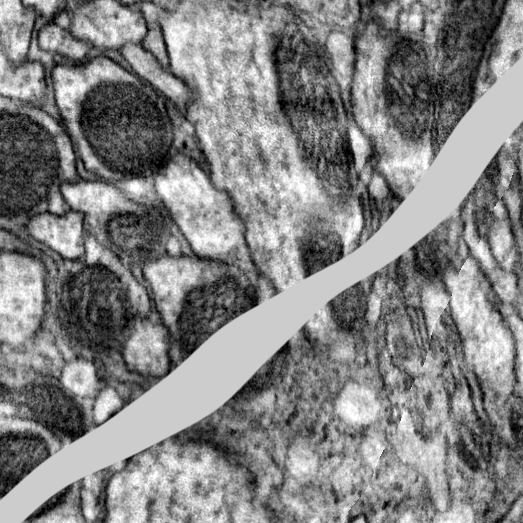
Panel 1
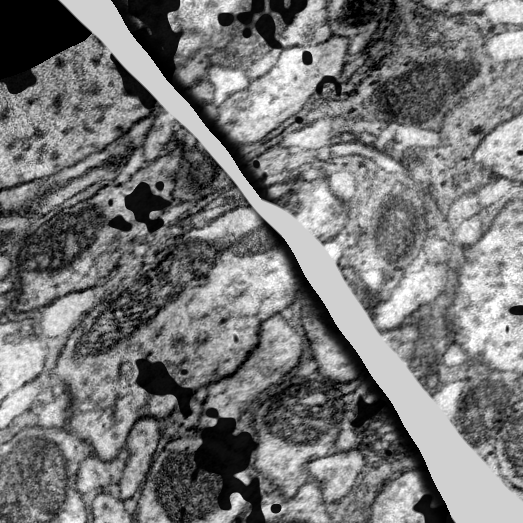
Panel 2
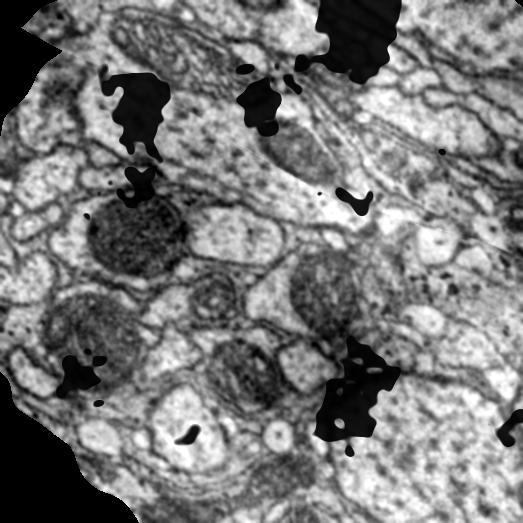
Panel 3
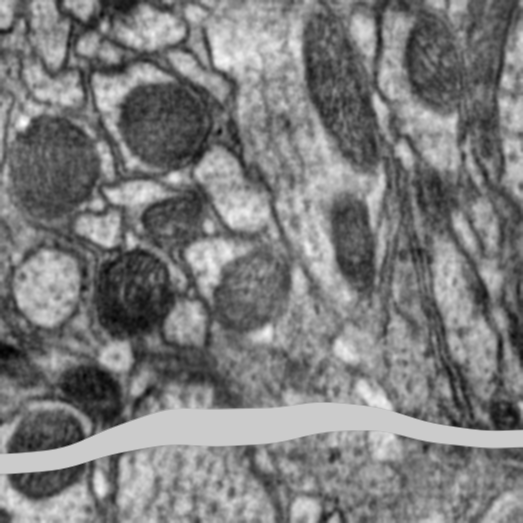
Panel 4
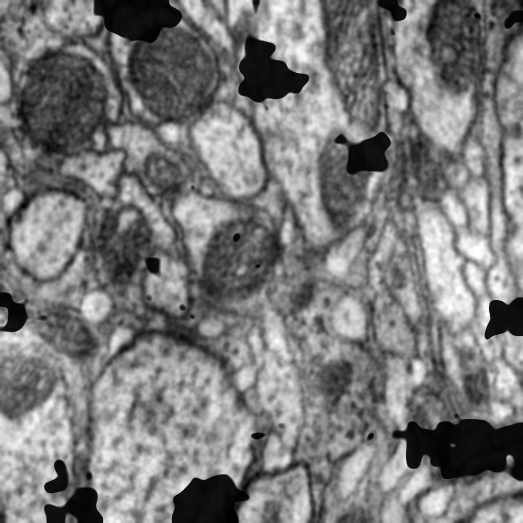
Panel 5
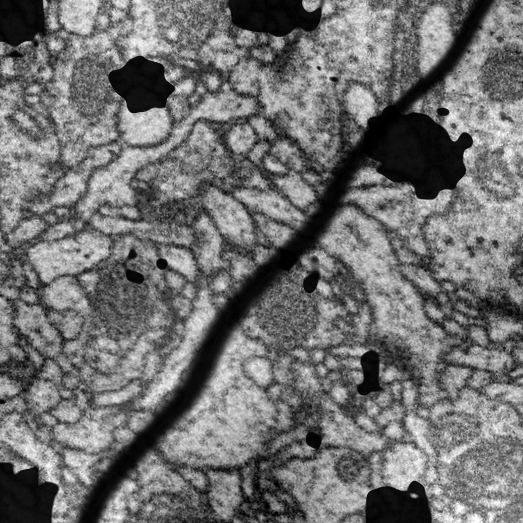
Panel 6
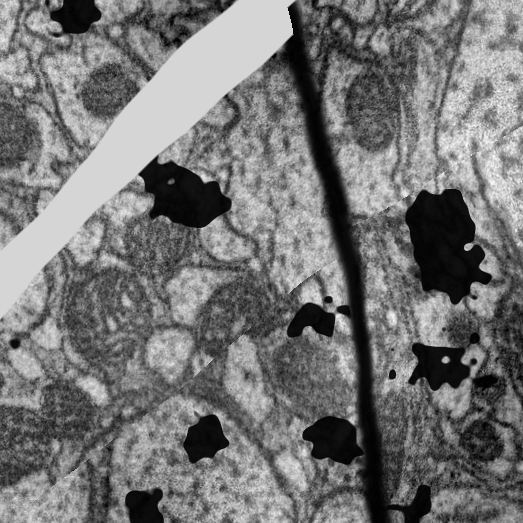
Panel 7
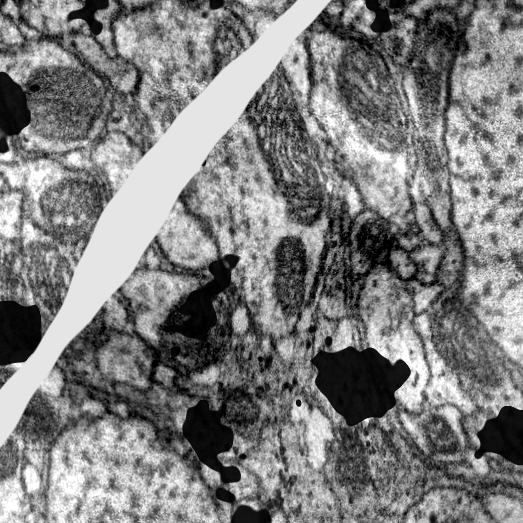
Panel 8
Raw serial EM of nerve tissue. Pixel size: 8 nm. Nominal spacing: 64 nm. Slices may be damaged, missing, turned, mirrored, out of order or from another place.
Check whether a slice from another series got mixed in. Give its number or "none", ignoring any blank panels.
6

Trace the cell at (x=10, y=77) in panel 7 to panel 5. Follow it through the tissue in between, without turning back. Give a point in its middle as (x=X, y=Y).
(x=68, y=13)

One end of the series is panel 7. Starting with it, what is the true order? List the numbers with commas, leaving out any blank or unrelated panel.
7, 2, 8, 4, 1, 3, 5

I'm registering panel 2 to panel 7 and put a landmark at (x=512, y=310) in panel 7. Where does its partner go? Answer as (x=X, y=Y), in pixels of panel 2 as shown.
(x=235, y=47)

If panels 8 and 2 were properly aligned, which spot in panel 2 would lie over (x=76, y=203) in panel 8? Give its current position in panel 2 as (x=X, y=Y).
(x=296, y=412)

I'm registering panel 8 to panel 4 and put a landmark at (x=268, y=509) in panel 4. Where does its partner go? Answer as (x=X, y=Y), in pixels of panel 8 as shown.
(x=212, y=510)

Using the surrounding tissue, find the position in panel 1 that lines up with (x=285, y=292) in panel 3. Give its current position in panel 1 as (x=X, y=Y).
(x=186, y=280)

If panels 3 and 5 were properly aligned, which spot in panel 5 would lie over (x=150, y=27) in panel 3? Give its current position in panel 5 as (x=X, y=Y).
(x=357, y=2)

